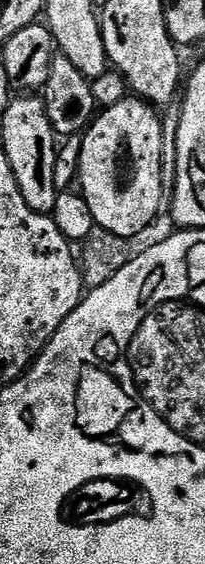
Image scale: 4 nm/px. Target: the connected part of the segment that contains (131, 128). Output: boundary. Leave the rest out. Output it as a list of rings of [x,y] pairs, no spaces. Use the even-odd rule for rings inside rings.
[[[134,96],[122,98],[117,104],[106,107],[87,127],[81,138],[83,147],[79,150],[78,189],[89,204],[96,226],[108,229],[117,236],[135,240],[142,230],[150,228],[151,221],[159,214],[159,209],[162,206],[164,209],[165,195],[161,180],[162,131],[163,120],[156,107]]]

